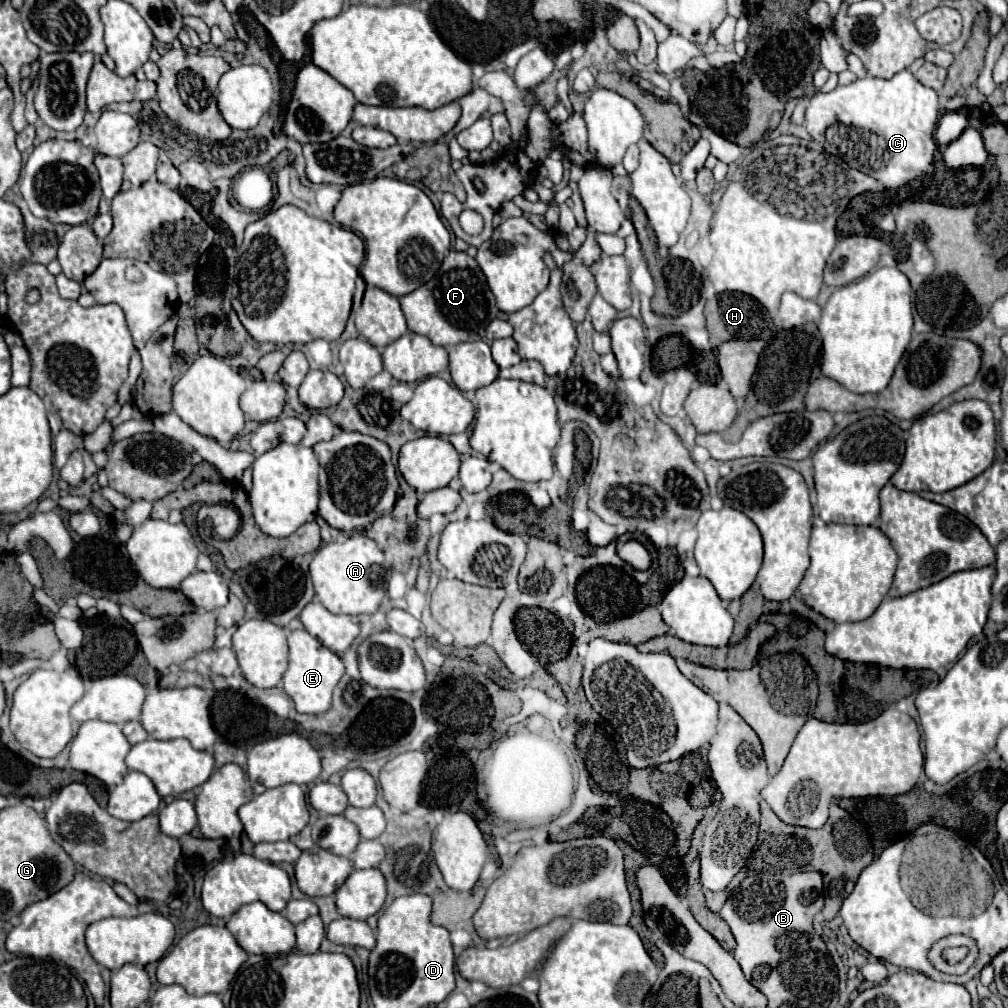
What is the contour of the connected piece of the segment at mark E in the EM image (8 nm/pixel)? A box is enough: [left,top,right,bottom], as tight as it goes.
[282,629,345,713]

